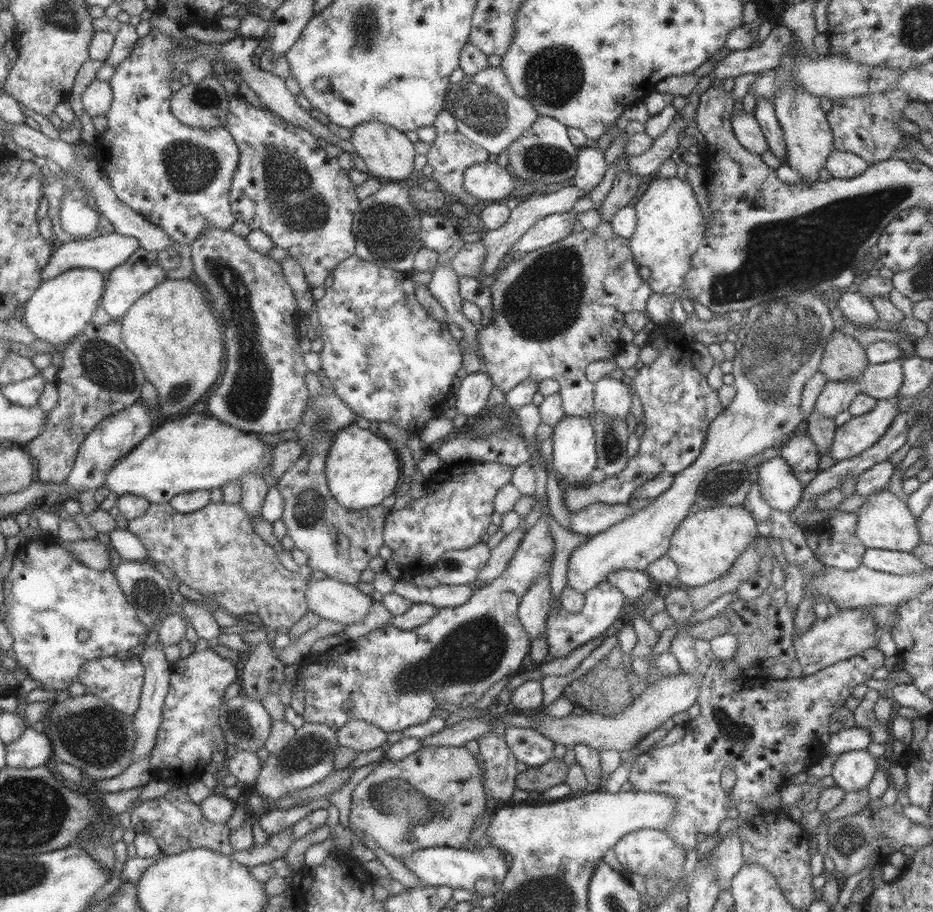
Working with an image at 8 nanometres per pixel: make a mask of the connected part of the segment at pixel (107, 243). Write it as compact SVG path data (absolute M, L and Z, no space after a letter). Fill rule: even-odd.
M115 232L106 235L96 233L87 238L74 239L73 241L55 245L53 252L51 252L51 258L47 260L47 264L41 270L41 281L49 280L66 270L83 267L107 274L111 269L123 264L123 261L127 260L131 253L135 252L139 247L137 239Z

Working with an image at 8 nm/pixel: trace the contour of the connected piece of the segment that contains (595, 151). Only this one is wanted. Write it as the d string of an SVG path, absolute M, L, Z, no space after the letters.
M582 147L577 153L577 166L572 183L581 194L590 192L603 178L607 169L603 151L598 148Z

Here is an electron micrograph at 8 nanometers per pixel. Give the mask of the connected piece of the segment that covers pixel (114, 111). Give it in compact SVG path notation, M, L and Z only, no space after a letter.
M150 30L136 40L127 59L117 64L113 76L108 80L112 99L109 110L104 114L107 129L97 134L95 143L98 164L107 173L117 199L151 224L162 228L169 239L175 242L175 246L191 244L197 235L201 235L201 231L209 227L229 229L233 225L235 216L230 211L228 192L239 162L239 149L224 126L191 128L171 114L171 93L167 91L175 66L167 60L167 55L173 49L185 47L184 43L179 43L179 40L159 30Z

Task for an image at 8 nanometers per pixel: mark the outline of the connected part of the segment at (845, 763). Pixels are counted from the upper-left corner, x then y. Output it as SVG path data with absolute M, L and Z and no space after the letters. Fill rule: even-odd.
M853 750L836 756L830 775L834 784L844 792L866 788L873 778L878 760L867 750Z

